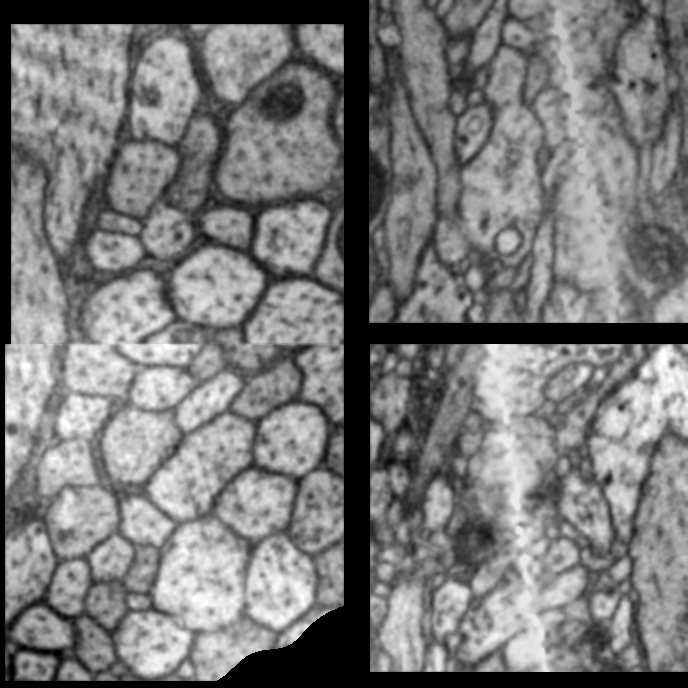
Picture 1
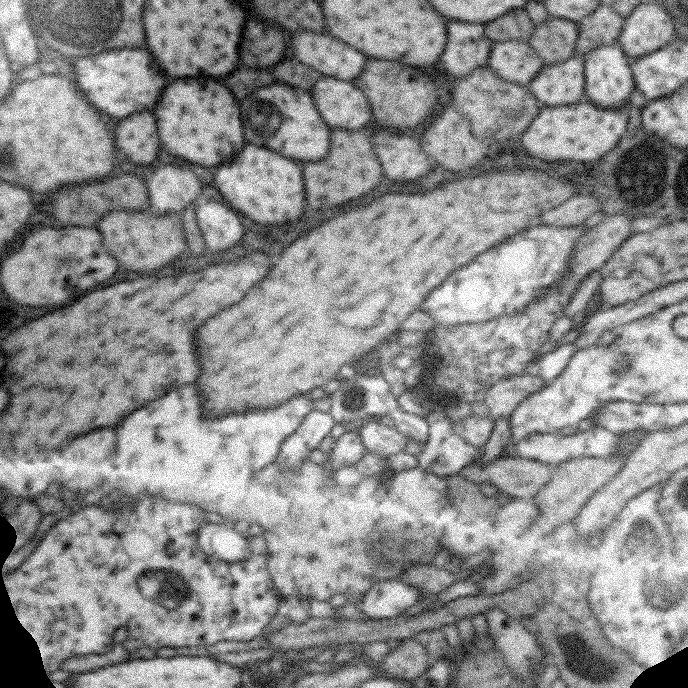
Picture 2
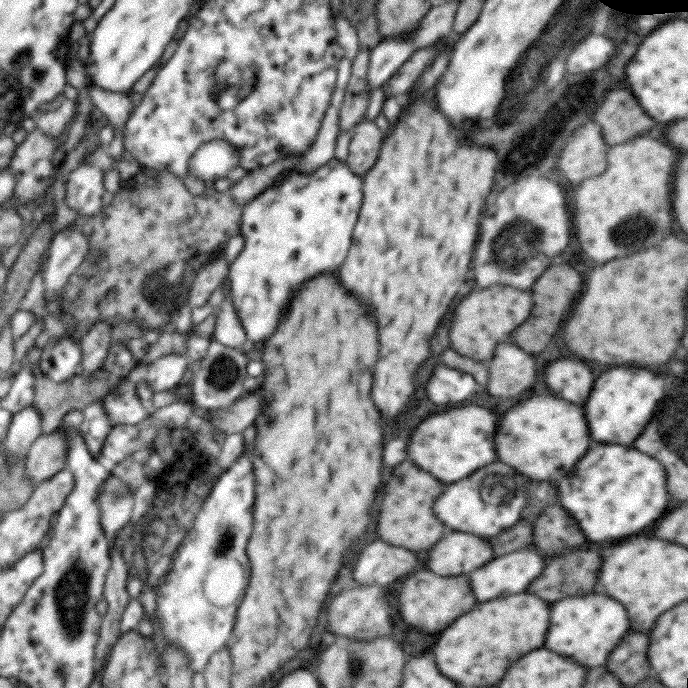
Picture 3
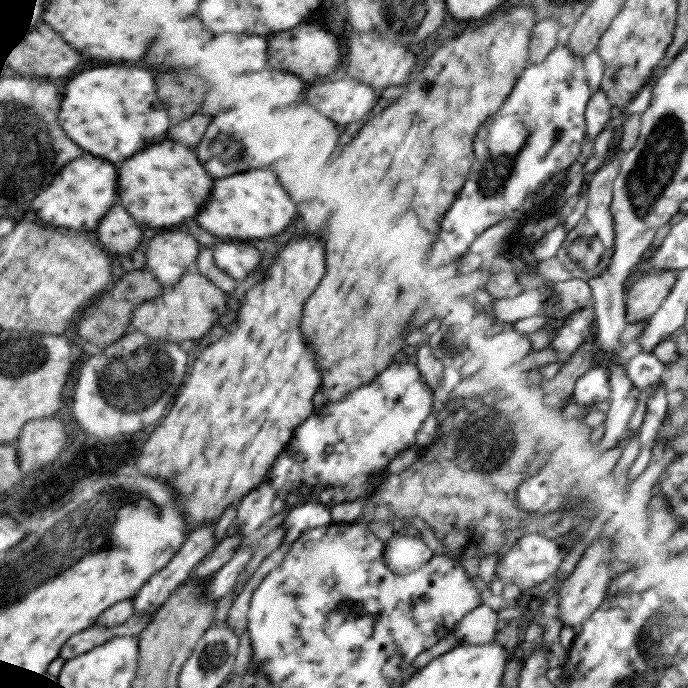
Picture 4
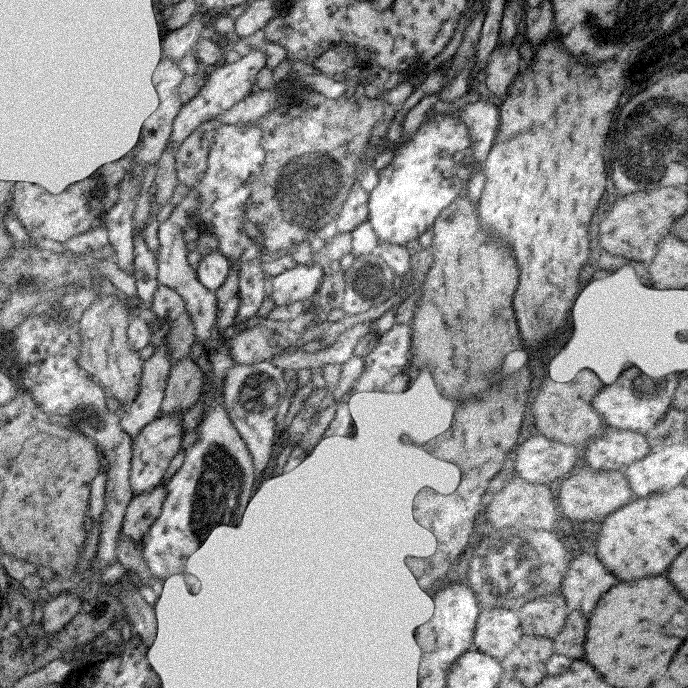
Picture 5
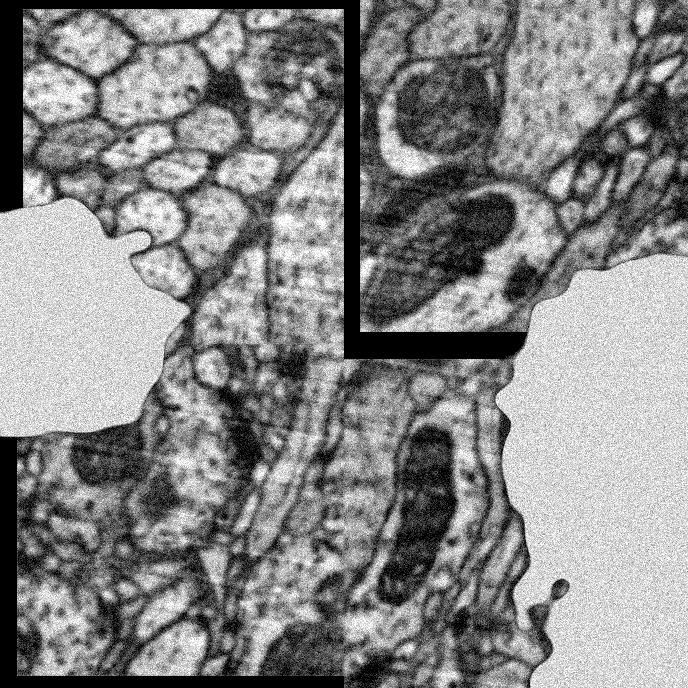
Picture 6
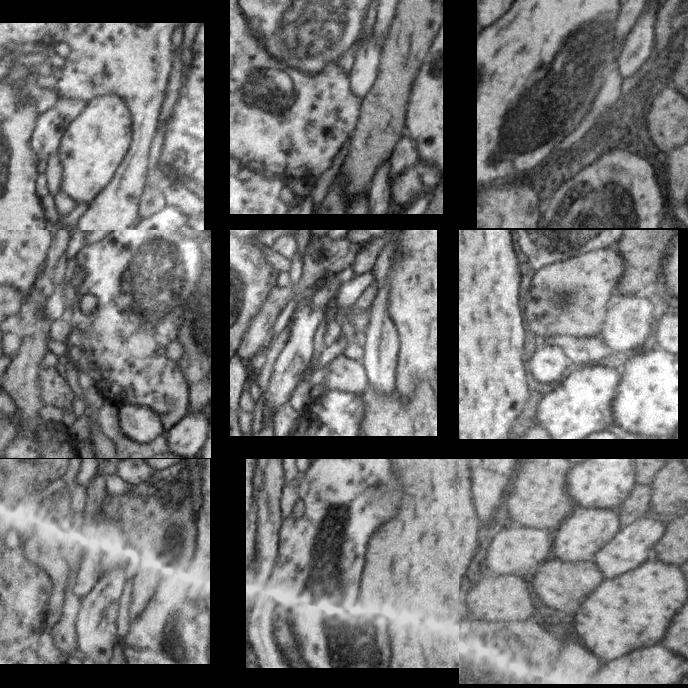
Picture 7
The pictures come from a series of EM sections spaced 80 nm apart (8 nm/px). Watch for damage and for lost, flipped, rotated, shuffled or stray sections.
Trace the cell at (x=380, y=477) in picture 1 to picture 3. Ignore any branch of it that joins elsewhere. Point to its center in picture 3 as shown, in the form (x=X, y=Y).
(x=7, y=228)

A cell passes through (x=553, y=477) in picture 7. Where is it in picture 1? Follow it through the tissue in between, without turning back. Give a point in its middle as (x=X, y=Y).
(x=93, y=365)

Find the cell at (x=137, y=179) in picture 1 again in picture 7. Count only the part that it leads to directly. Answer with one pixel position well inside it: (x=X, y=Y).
(x=571, y=299)

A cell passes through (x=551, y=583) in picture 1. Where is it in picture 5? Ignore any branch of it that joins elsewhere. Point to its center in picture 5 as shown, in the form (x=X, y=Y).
(x=296, y=285)

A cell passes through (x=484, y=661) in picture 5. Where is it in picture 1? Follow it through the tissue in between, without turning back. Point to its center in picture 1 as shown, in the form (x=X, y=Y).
(x=40, y=628)

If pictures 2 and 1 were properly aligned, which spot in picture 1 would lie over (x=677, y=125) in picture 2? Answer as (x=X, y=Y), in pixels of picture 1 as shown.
(x=687, y=312)

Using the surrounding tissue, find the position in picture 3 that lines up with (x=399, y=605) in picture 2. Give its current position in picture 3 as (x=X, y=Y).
(x=57, y=252)

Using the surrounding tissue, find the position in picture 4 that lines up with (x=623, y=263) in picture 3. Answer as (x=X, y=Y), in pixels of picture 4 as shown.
(x=40, y=330)

